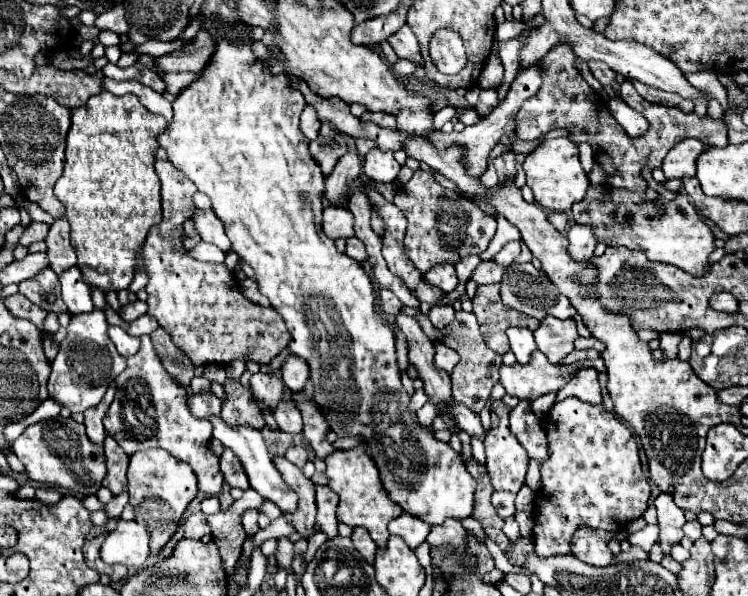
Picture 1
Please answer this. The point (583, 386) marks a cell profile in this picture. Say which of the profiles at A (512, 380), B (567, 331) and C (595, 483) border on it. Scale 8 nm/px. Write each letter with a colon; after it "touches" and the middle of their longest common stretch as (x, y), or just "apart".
A: touches (573, 375)
B: apart
C: touches (580, 399)

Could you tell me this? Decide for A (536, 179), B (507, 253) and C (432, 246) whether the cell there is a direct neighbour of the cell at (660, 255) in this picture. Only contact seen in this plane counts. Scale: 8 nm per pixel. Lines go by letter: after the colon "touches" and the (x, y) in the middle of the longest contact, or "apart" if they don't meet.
A: touches (580, 200)
B: apart
C: apart

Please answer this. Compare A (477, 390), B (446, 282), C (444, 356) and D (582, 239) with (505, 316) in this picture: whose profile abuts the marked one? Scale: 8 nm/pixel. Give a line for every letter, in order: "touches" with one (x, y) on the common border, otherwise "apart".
A: touches (482, 335)
B: apart
C: apart
D: apart

